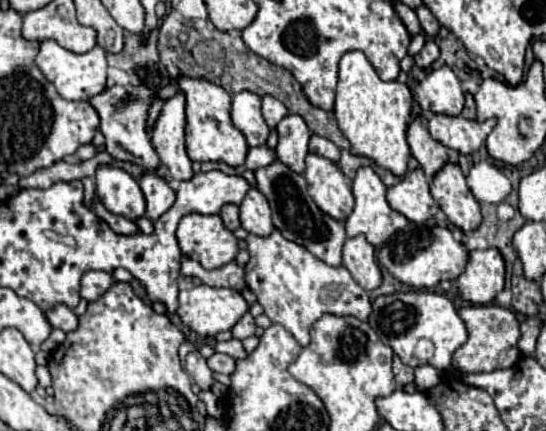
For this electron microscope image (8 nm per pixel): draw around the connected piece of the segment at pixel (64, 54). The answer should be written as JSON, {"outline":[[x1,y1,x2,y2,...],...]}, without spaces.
{"outline":[[54,39,42,41,40,43,40,53,36,57,36,65,42,69,42,73,56,85,58,93,68,99,68,101,80,101,80,99,90,99,96,93,102,93,106,89,106,51,96,45,88,53,72,53,64,47,60,47]]}

